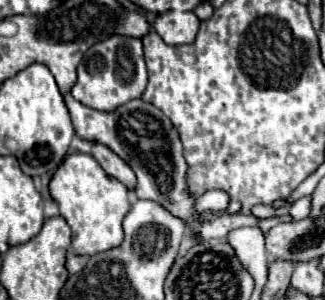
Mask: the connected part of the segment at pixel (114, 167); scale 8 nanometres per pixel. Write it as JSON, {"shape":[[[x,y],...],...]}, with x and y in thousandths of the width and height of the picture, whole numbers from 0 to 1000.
{"shape":[[[283,480],[283,520],[302,533],[302,547],[320,560],[320,573],[332,587],[369,600],[382,620],[412,633],[418,587],[406,573],[406,560],[363,513],[338,507],[338,493],[326,493],[320,480]]]}

